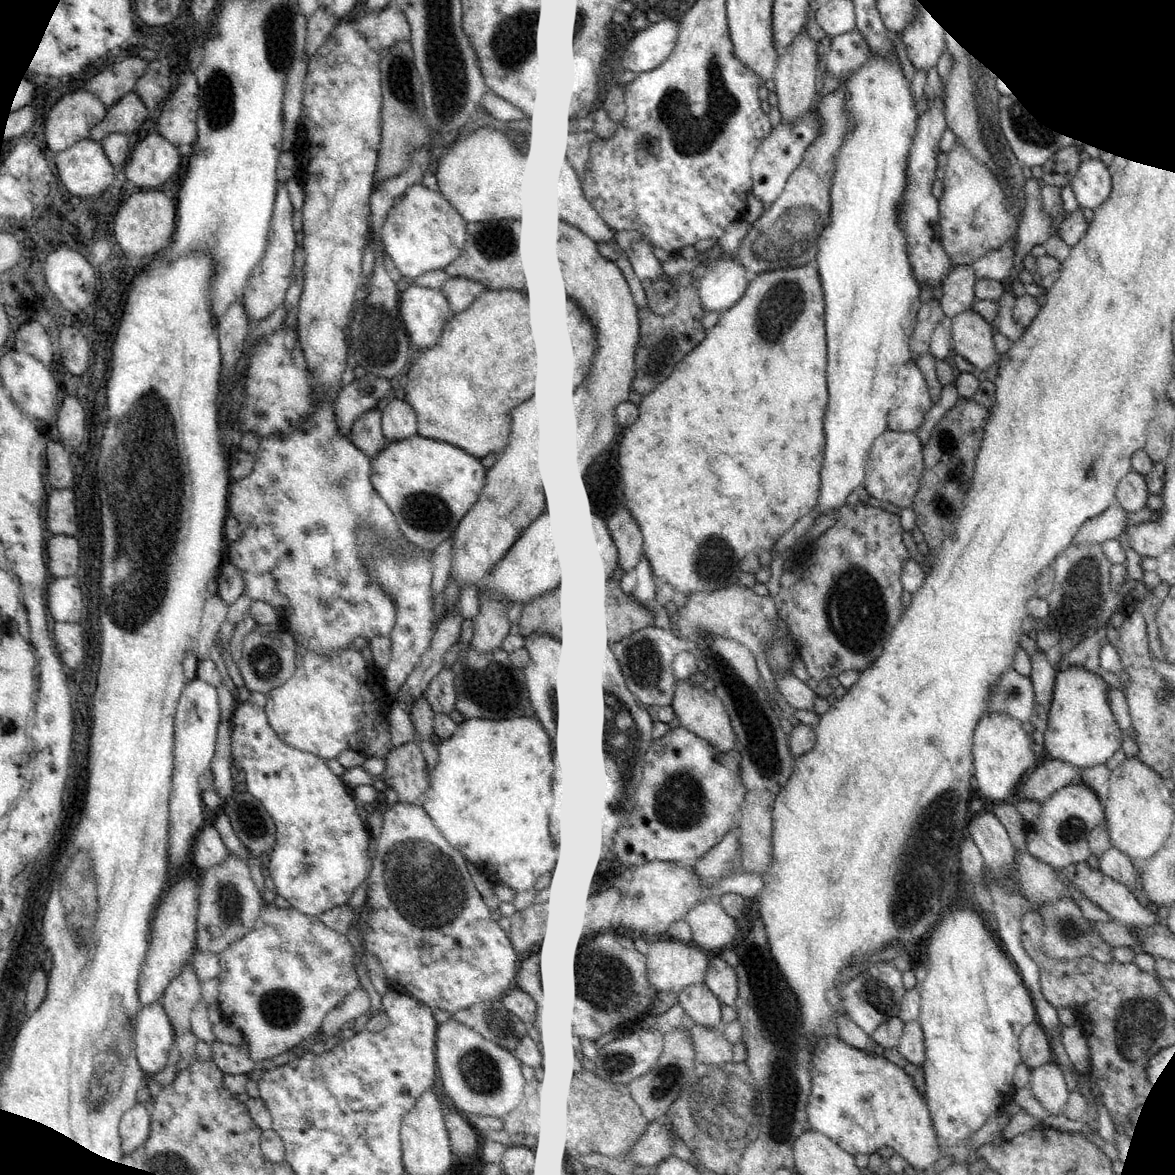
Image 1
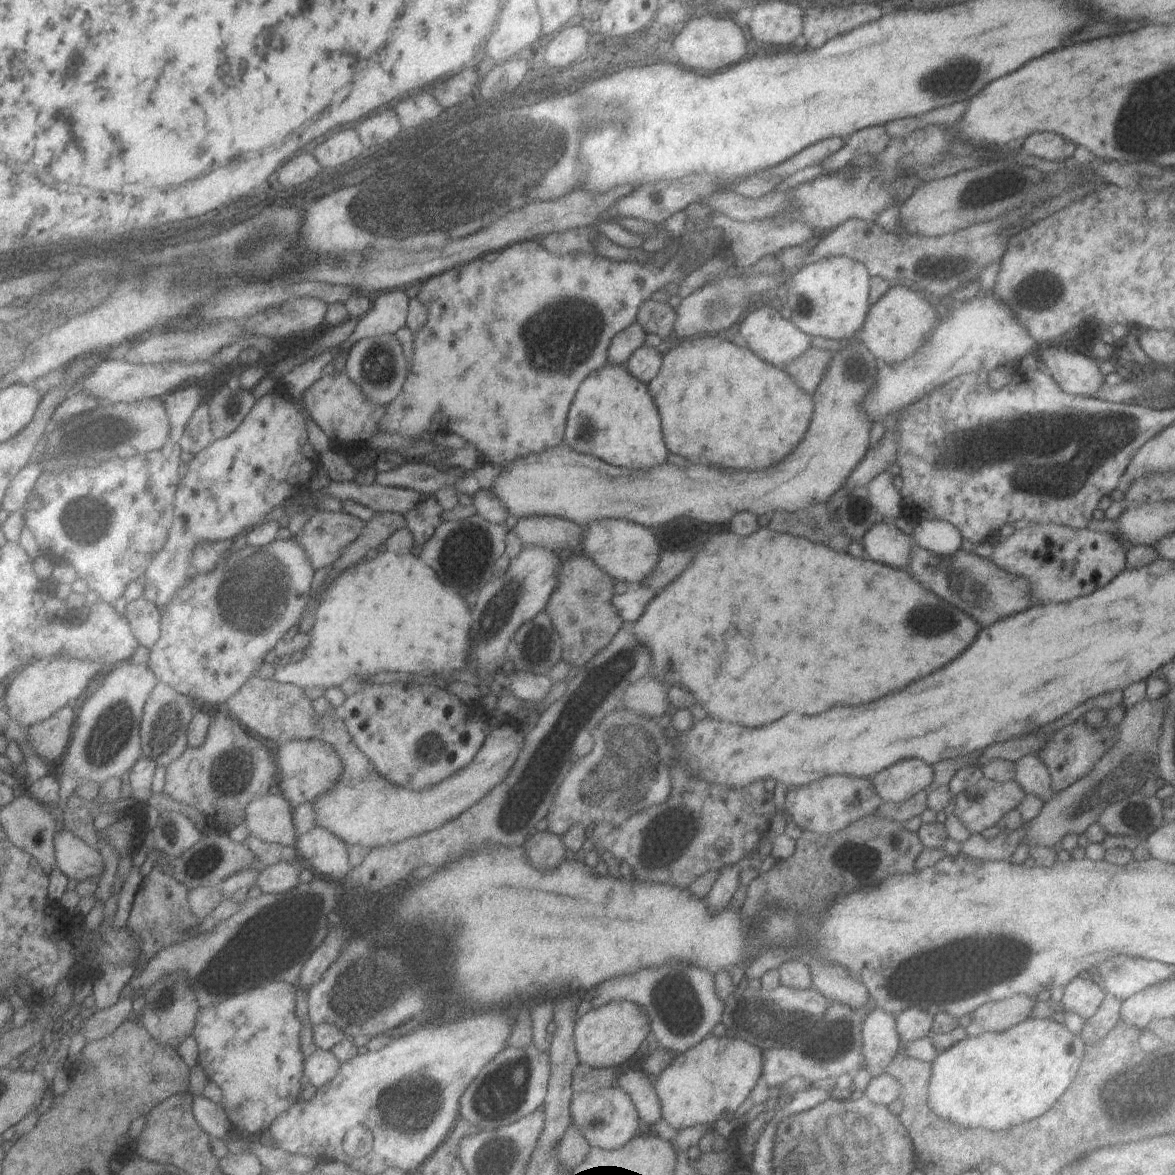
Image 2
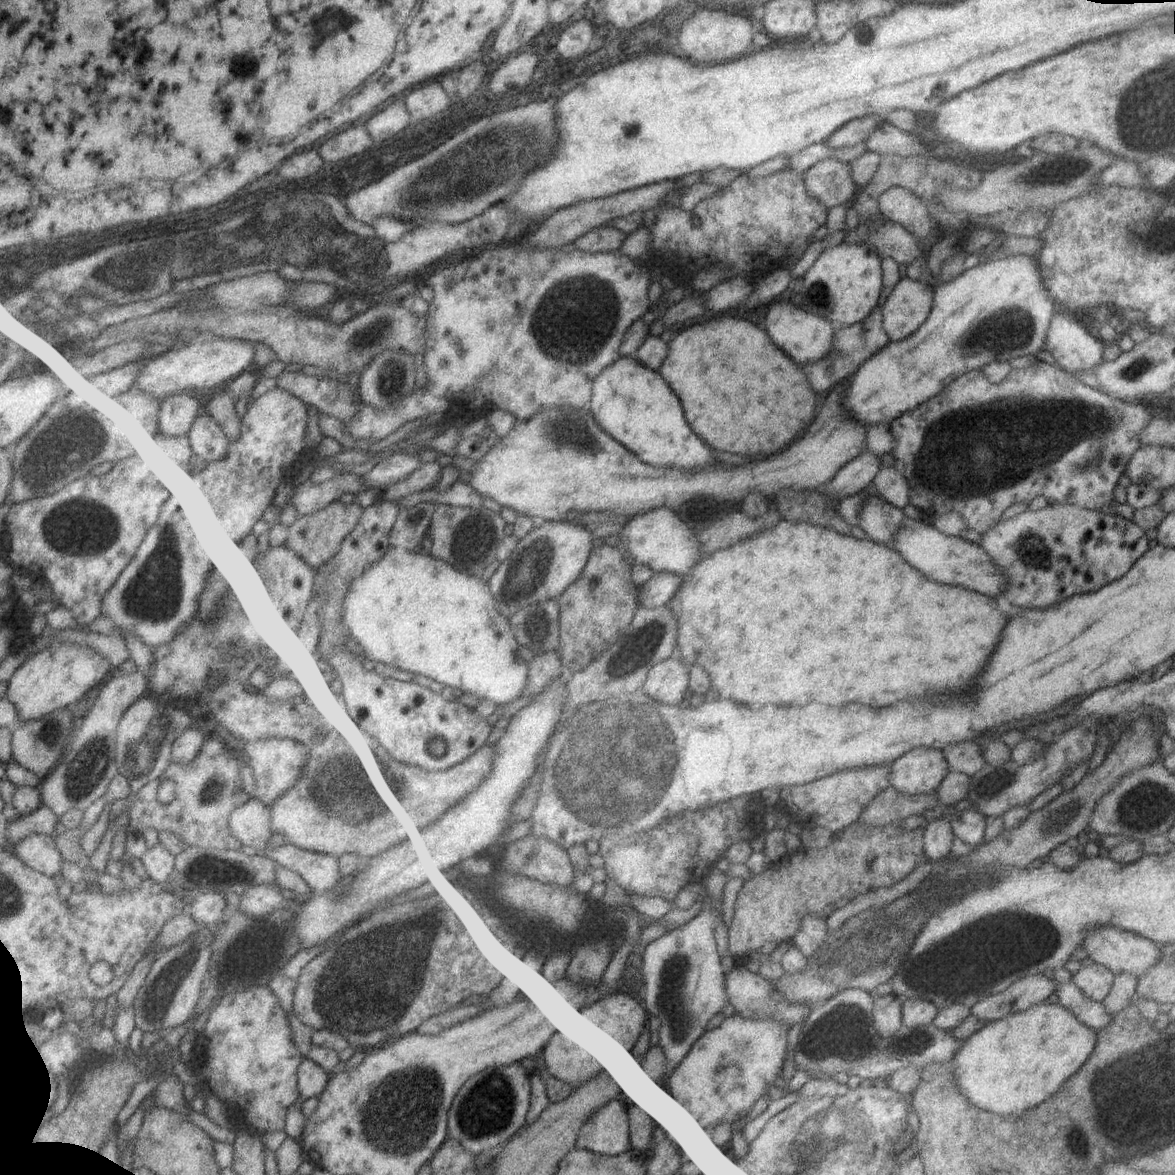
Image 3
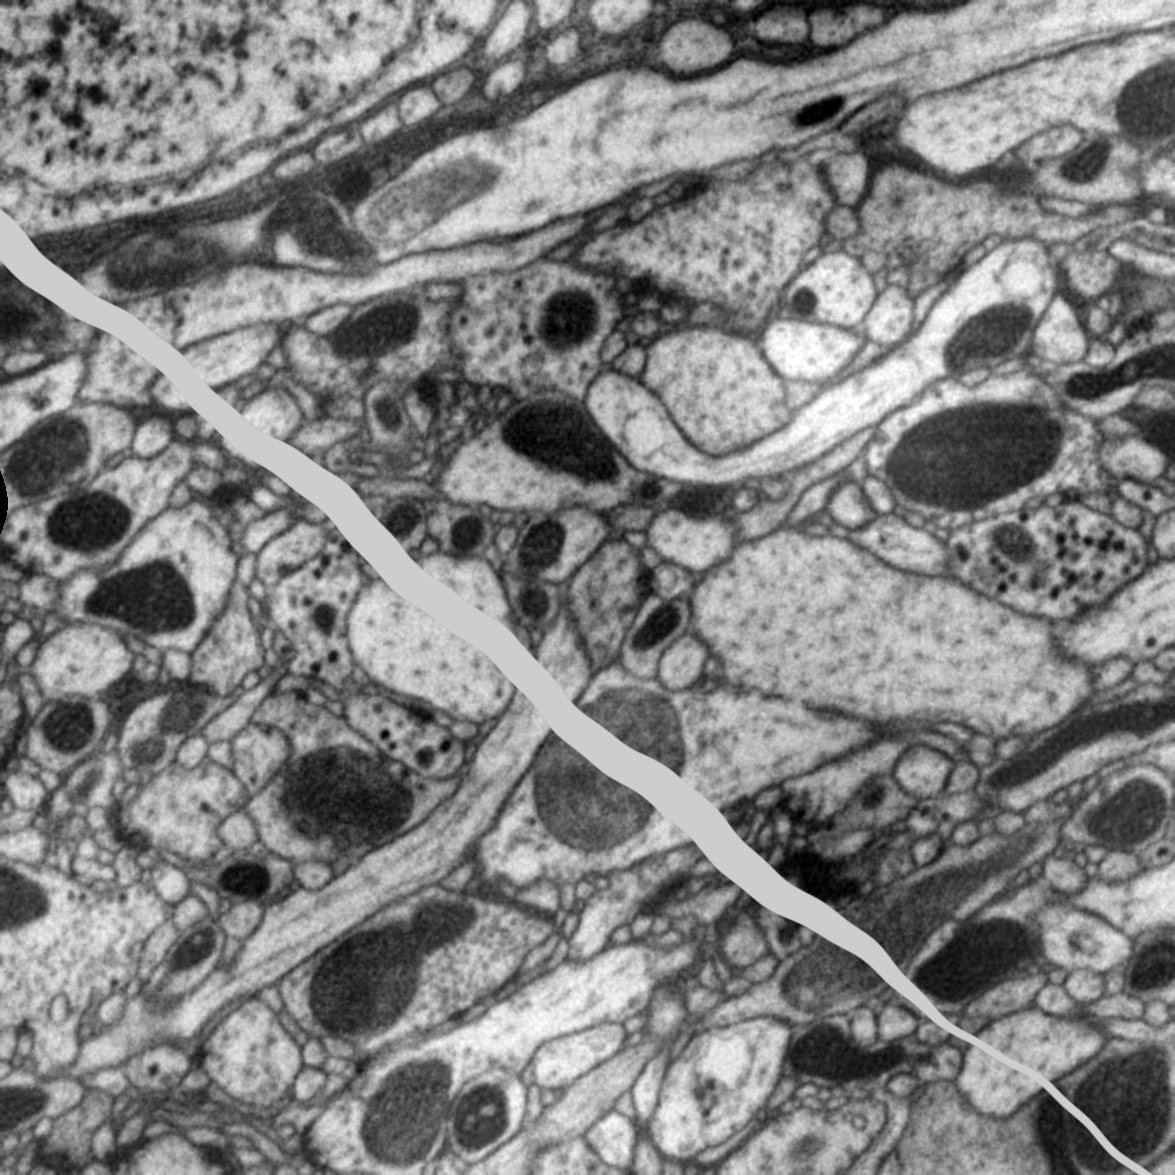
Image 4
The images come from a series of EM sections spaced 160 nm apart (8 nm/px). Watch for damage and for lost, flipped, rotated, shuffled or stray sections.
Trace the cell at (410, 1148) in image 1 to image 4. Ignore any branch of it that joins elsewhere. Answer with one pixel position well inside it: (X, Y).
(81, 660)

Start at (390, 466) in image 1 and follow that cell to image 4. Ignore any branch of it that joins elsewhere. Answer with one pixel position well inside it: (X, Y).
(988, 316)

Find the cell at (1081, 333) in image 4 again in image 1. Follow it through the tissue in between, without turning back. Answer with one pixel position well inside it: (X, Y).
(649, 49)

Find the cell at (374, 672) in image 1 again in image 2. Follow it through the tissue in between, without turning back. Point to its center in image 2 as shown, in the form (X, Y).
(335, 404)

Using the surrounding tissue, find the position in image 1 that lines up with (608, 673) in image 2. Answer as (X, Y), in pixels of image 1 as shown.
(692, 608)

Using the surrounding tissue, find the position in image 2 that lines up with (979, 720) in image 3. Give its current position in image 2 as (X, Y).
(965, 732)

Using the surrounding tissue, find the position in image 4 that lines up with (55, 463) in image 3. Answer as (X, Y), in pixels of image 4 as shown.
(57, 463)

